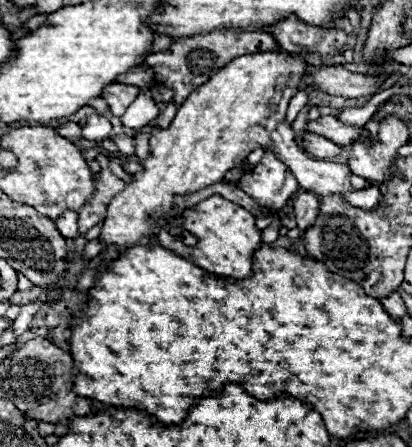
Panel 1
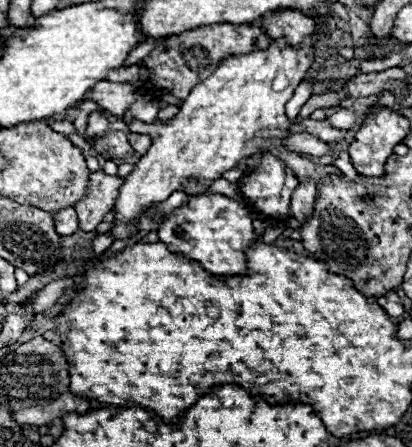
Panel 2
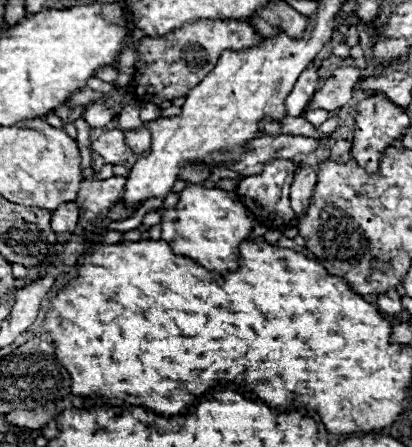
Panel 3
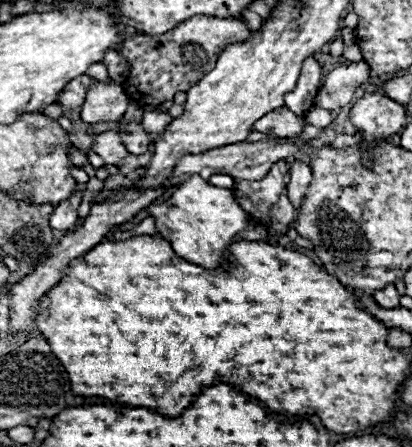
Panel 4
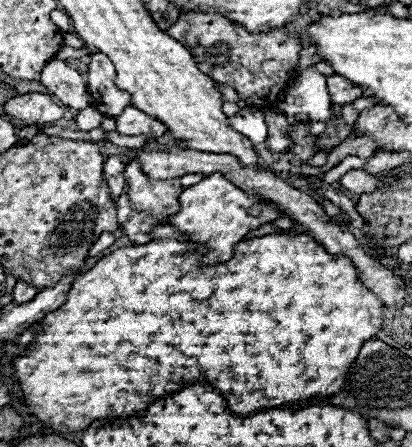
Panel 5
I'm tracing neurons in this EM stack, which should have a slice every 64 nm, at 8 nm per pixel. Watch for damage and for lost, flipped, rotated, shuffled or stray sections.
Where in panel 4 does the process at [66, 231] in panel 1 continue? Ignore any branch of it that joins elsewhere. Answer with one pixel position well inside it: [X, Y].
[65, 216]

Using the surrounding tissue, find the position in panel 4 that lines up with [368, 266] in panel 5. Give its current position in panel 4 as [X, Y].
[43, 266]

